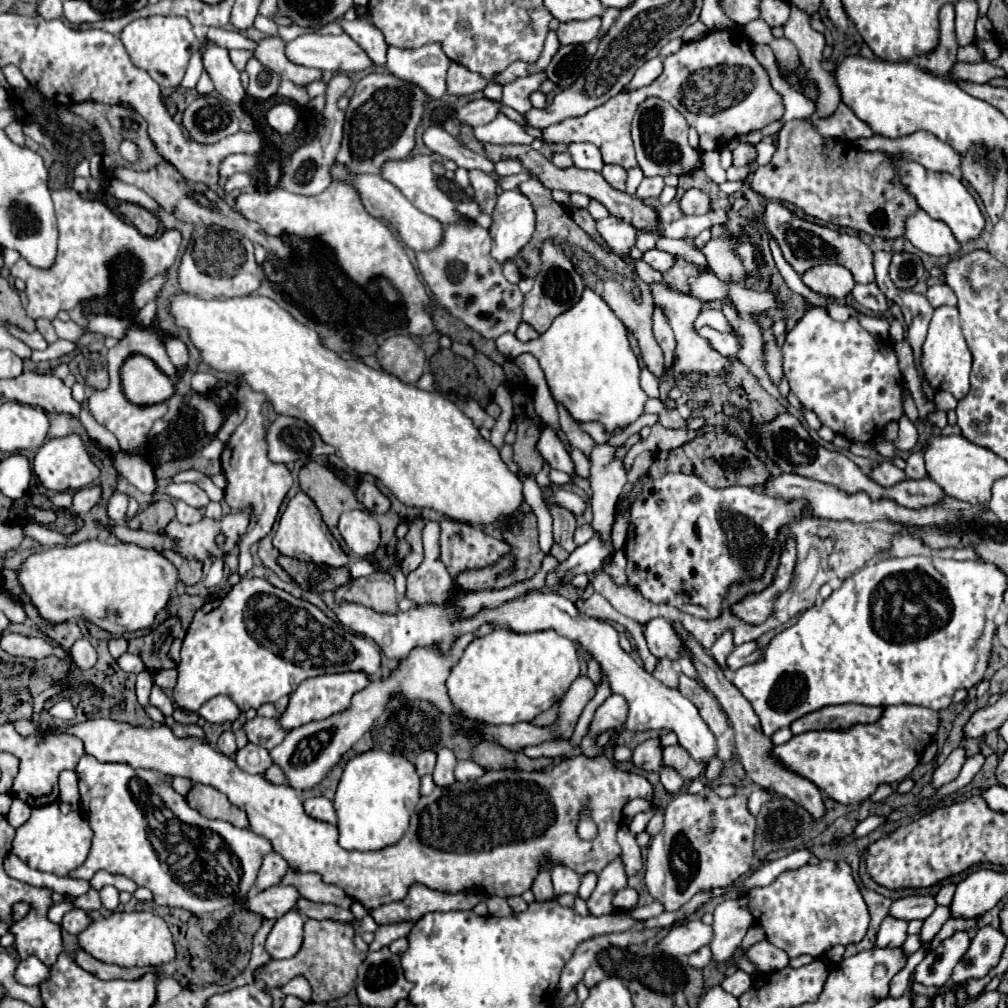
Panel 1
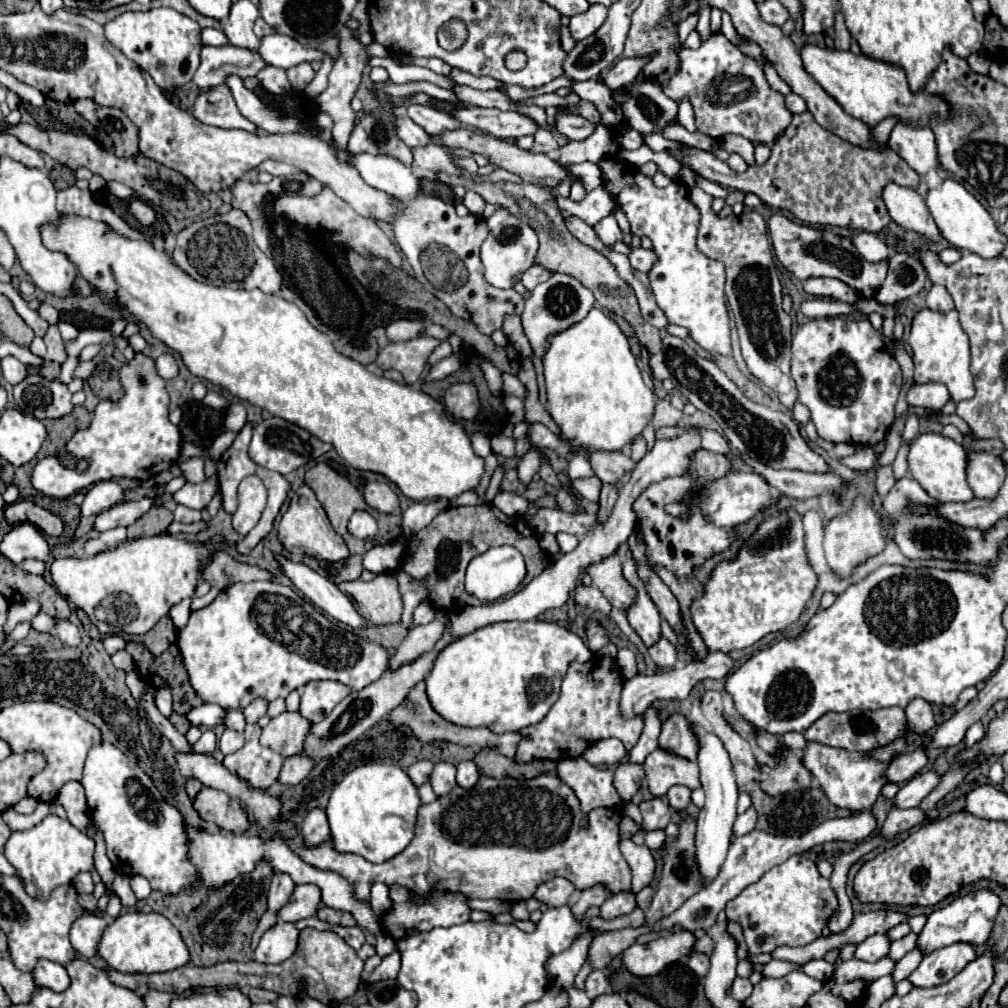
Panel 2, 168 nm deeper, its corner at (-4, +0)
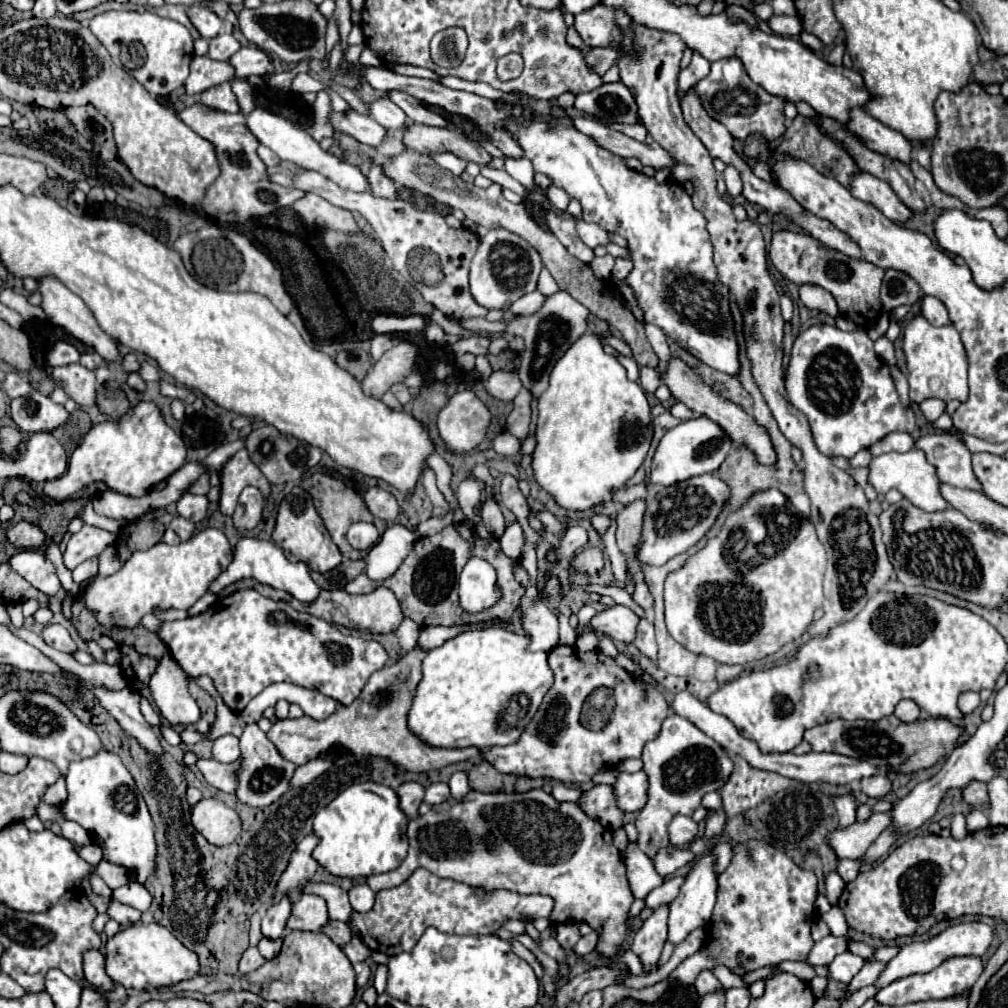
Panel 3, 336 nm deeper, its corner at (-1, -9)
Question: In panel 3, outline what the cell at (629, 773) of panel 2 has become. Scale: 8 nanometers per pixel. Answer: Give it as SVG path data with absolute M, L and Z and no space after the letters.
M597 785L589 791L583 791L577 805L587 817L605 825L607 829L619 829L623 825L623 813L615 805L611 785Z

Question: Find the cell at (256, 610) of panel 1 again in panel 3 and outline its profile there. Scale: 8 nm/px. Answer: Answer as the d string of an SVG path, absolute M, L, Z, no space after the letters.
M243 589L229 597L217 599L217 603L211 605L201 615L187 617L183 621L161 623L157 629L157 635L167 645L171 657L191 677L199 677L199 675L211 677L217 693L235 713L243 711L245 705L255 695L259 695L265 687L279 681L301 685L307 689L319 689L321 693L339 701L341 705L349 705L353 699L357 699L359 691L363 689L371 673L383 669L389 661L389 655L381 643L373 639L343 635L337 627L333 627L325 619L309 613L299 613L289 603L263 597L255 589Z

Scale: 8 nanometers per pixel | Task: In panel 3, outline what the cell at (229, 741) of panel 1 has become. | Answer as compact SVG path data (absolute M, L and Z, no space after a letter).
M223 735L213 741L213 759L221 763L233 763L241 755L239 739L235 735Z

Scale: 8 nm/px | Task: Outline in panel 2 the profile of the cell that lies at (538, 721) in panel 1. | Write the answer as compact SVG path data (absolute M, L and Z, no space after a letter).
M594 656L590 662L580 664L574 662L568 668L568 674L562 680L562 692L558 702L550 708L548 716L538 722L536 726L522 728L520 734L524 736L518 752L516 762L526 762L534 758L548 758L548 760L562 760L562 758L576 758L580 756L592 742L598 742L602 738L618 738L622 744L632 750L636 746L644 720L642 716L636 716L632 720L626 720L618 710L618 700L622 692L622 676L618 672L618 666L612 658Z

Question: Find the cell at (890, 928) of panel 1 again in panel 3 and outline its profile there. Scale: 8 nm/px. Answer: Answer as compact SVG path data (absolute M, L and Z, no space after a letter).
M849 951L837 955L829 965L827 965L827 971L833 981L839 981L839 983L849 983L857 973L859 969L865 965L865 961Z

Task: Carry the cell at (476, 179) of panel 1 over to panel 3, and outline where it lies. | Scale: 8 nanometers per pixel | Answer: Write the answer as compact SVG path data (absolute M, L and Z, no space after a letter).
M437 153L437 155L433 155L433 161L435 161L439 167L451 171L453 175L461 175L461 173L465 171L465 165L467 165L465 159L457 157L457 155L453 155L453 153Z

